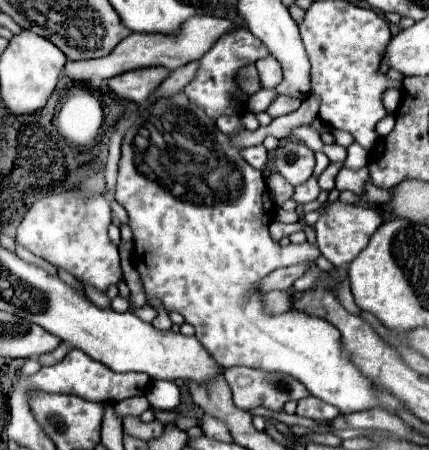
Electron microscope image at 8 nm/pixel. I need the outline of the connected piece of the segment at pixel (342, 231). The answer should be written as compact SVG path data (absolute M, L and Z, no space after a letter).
M339 200L329 204L327 212L317 220L315 234L317 234L317 246L321 254L333 264L333 266L345 266L357 258L357 254L367 246L371 234L381 224L381 216L373 208L355 206L355 204L341 204Z

